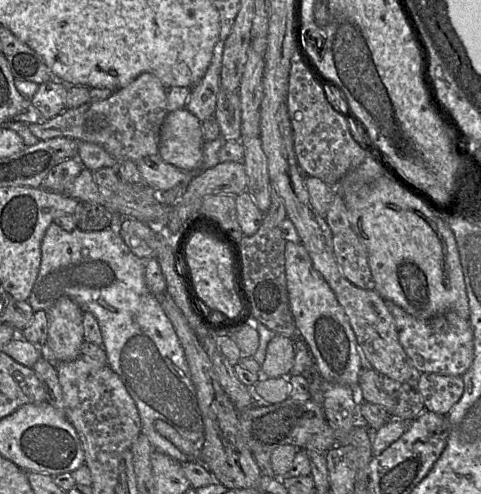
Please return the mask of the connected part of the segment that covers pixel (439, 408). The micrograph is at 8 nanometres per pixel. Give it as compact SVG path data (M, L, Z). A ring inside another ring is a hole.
M422 373L418 378L425 410L448 415L464 392L462 376Z

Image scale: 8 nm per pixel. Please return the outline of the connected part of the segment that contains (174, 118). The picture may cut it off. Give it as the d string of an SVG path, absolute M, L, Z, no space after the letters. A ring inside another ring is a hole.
M187 108L168 112L160 130L158 154L168 164L191 172L203 161L202 122Z

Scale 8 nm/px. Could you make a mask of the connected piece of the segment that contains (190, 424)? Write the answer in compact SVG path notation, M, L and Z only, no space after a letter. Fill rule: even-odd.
M52 222L42 239L40 269L27 302L34 312L48 311L60 297L65 296L74 300L83 312L94 315L101 330L107 364L120 377L135 402L141 421L141 433L149 439L154 450L183 463L195 459L182 453L170 440L159 434L154 428L154 421L168 423L194 444L199 444L203 439L204 422L183 347L159 297L153 295L146 286L145 268L149 260L131 252L117 227L101 231L82 231L76 228L67 232Z

